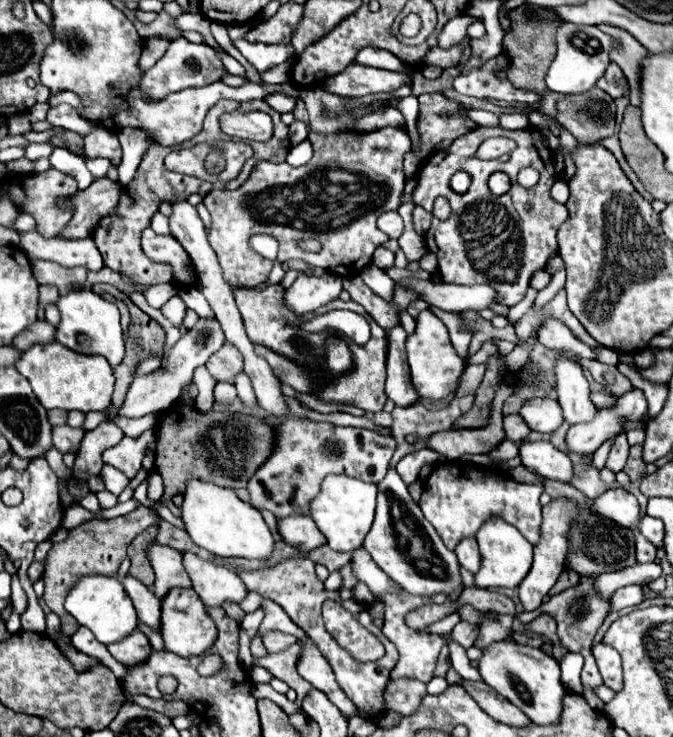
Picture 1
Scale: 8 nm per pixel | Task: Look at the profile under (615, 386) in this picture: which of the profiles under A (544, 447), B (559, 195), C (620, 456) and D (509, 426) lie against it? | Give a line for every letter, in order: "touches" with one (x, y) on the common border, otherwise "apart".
A: apart
B: apart
C: apart
D: apart

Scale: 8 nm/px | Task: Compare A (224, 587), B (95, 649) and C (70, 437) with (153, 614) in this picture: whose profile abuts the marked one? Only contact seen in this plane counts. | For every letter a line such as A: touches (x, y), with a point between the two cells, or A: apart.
A: apart
B: apart
C: apart

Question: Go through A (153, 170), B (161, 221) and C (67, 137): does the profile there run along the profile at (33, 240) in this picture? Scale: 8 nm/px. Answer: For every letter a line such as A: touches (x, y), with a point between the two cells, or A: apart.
A: touches (98, 250)
B: apart
C: apart

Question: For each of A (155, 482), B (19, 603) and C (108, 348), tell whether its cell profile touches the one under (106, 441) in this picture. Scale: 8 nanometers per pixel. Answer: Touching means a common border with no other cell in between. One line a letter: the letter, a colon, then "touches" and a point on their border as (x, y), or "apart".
A: apart
B: apart
C: apart

